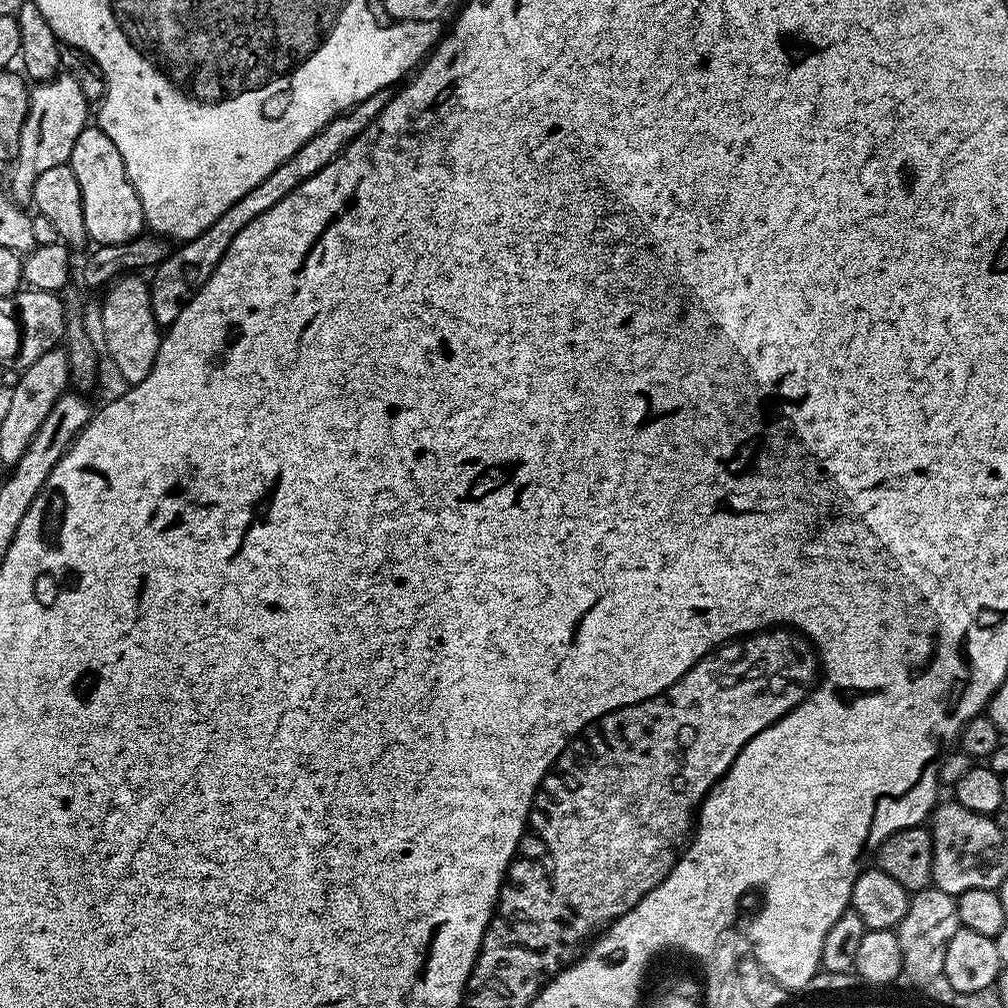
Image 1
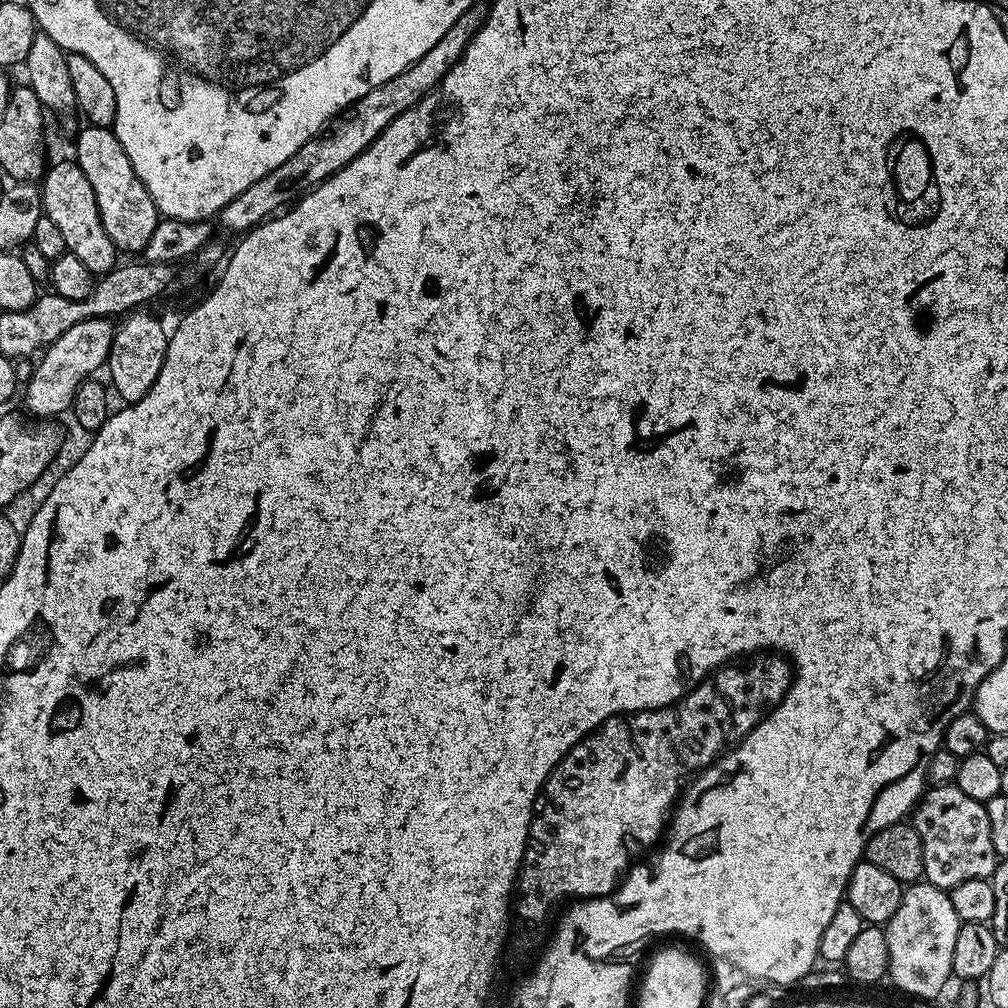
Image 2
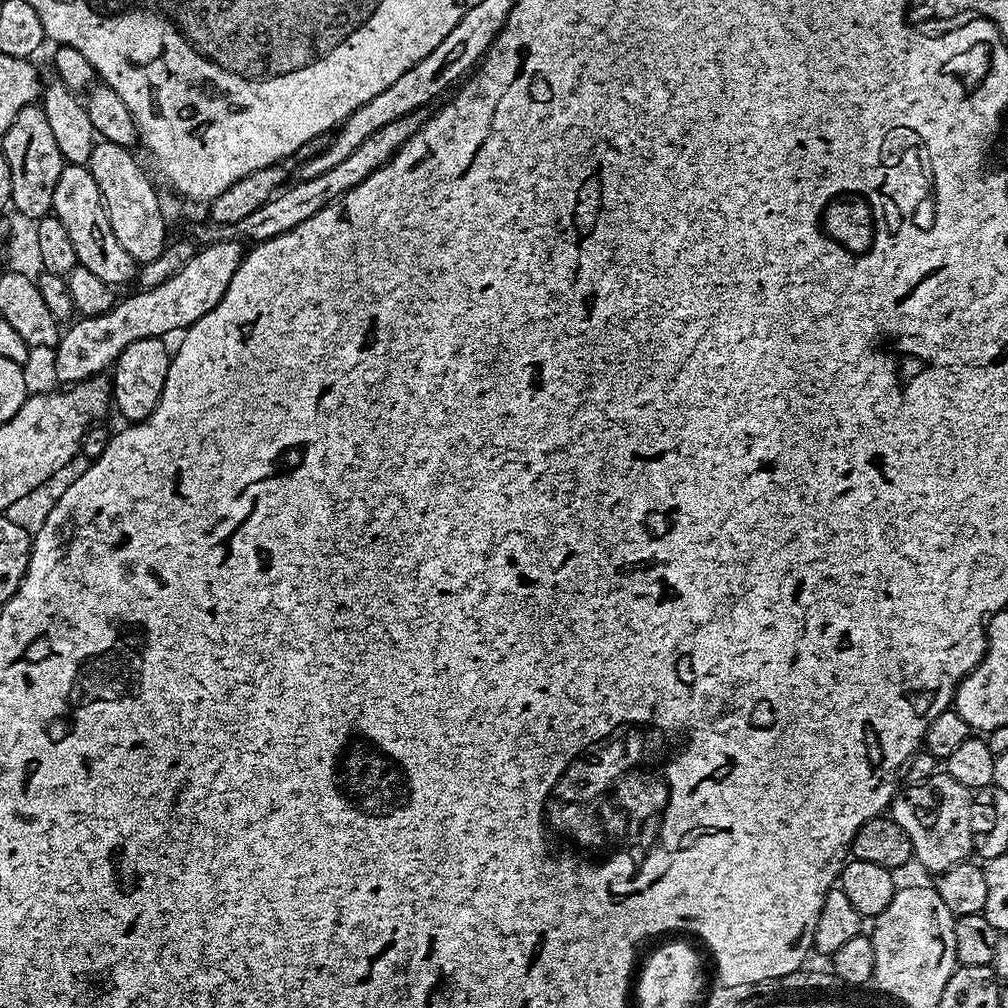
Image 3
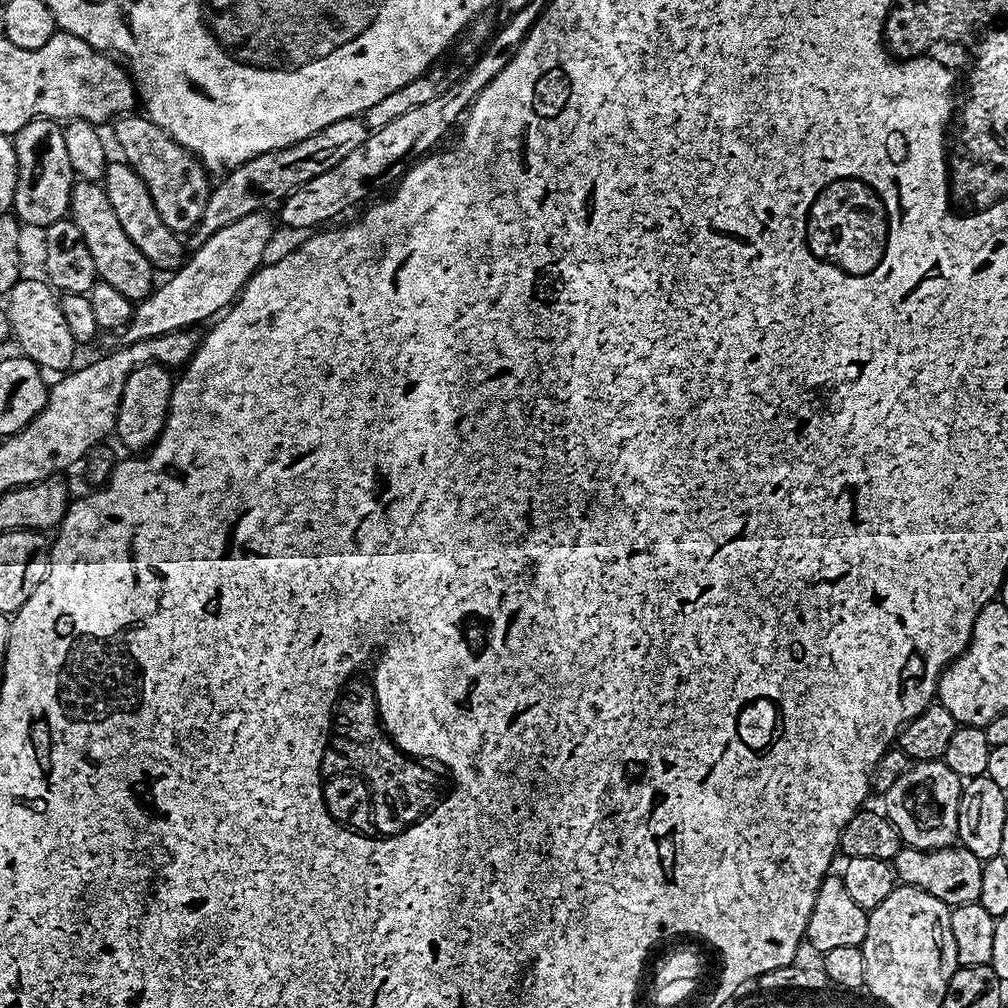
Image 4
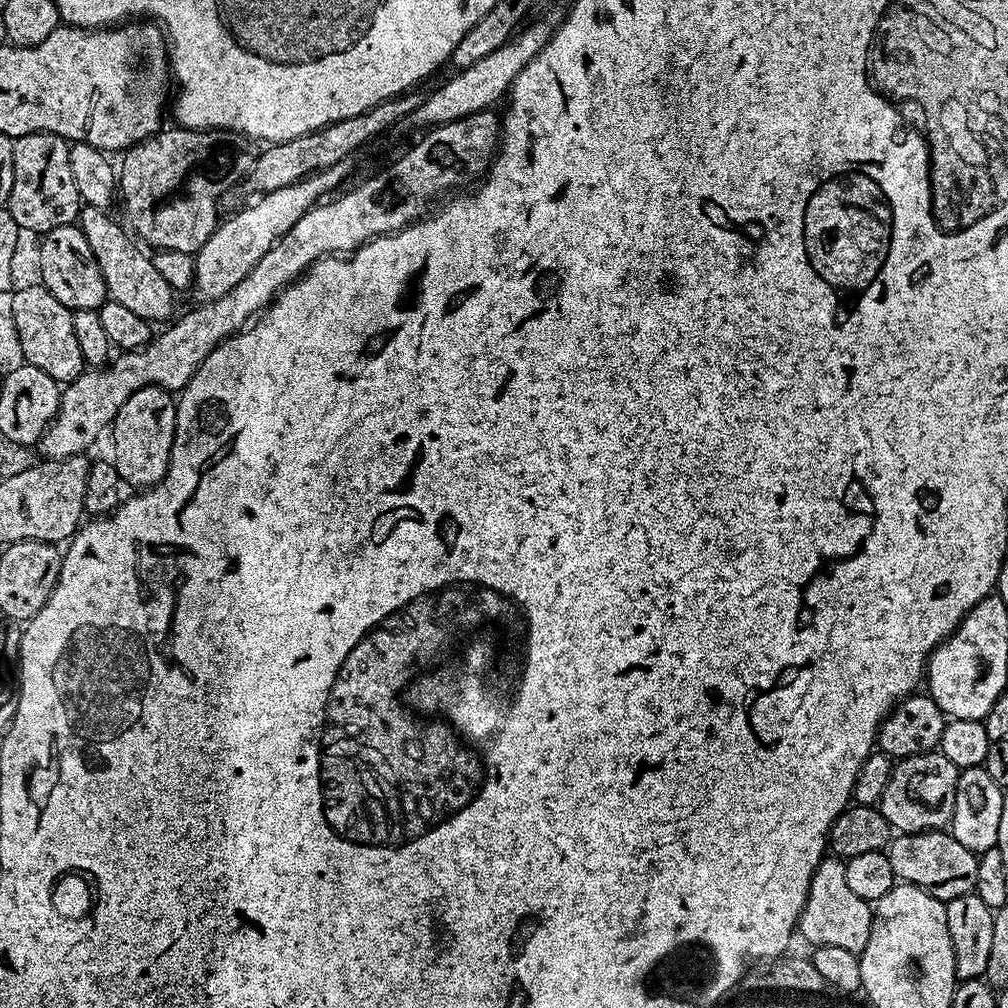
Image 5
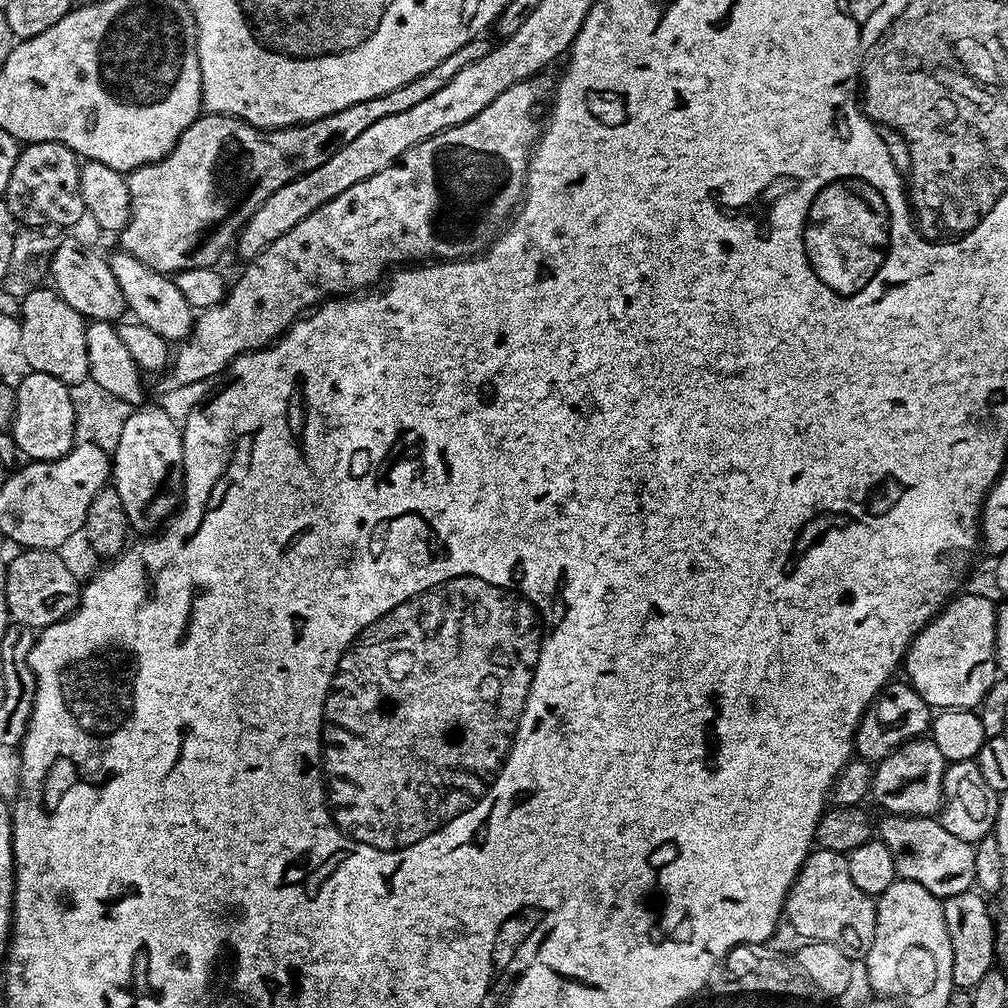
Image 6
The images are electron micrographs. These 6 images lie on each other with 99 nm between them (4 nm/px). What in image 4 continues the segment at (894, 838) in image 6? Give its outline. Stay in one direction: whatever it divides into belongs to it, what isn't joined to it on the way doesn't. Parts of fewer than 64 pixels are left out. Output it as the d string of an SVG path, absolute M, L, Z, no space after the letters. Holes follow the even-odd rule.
M904 846L890 863L900 884L926 890L926 894L934 894L934 898L938 898L943 904L949 906L975 904L982 894L984 865L977 856L970 854L970 850L962 846L931 848L930 850Z

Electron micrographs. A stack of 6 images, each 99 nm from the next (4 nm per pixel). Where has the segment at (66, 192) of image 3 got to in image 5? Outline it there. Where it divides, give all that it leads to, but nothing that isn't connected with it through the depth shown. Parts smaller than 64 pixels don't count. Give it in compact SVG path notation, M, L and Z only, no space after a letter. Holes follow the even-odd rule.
M81 207L78 227L84 231L86 242L90 242L90 250L94 250L94 258L98 262L98 270L102 270L109 297L127 306L131 312L138 314L138 318L149 322L167 321L173 315L174 289L166 282L166 278L162 278L162 274L158 274L152 256L129 235L125 225L115 224L108 215L103 208Z

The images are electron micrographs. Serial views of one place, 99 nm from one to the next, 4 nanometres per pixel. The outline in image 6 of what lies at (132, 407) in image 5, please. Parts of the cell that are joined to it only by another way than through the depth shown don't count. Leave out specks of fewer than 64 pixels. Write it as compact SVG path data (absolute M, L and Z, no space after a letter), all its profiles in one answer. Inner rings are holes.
M140 406L132 410L126 418L118 444L110 452L112 461L111 487L116 488L122 498L125 516L131 531L136 534L152 534L157 531L180 507L184 490L184 434L178 420L164 408Z

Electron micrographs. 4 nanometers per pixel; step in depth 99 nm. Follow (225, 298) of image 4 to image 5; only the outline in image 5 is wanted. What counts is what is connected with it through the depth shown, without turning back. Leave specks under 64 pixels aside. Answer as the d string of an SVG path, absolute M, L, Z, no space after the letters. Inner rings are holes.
M343 160L326 170L307 176L305 180L299 180L290 186L282 186L282 190L257 195L253 199L256 200L253 204L246 205L229 220L221 219L210 234L210 238L194 256L196 262L194 292L200 295L199 299L217 300L222 298L222 294L238 286L242 278L246 278L250 270L258 266L262 254L270 251L288 233L290 226L294 226L298 218L302 218L302 214L306 214L311 208L315 208L318 202L337 191L335 188L348 176L349 166L349 161Z

